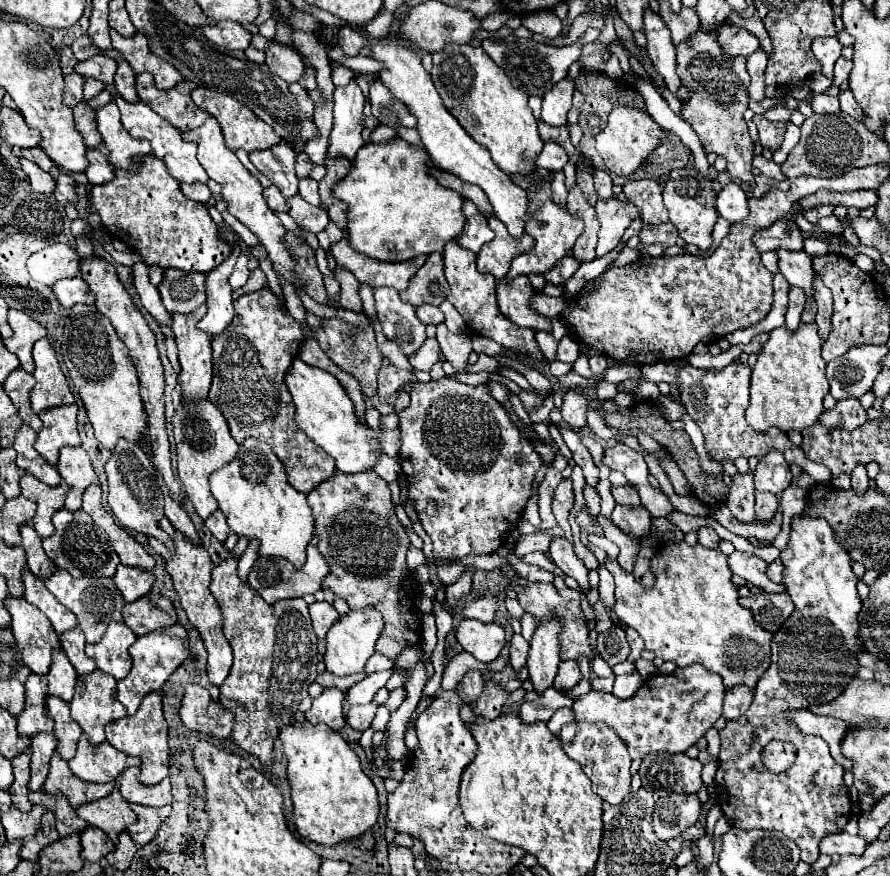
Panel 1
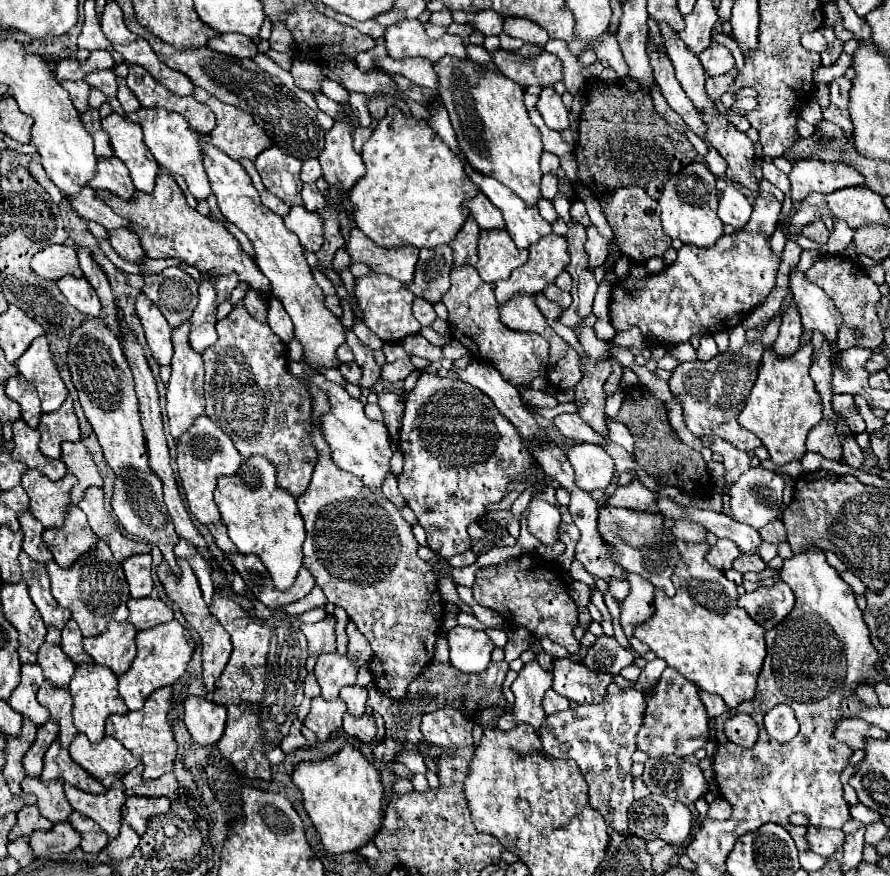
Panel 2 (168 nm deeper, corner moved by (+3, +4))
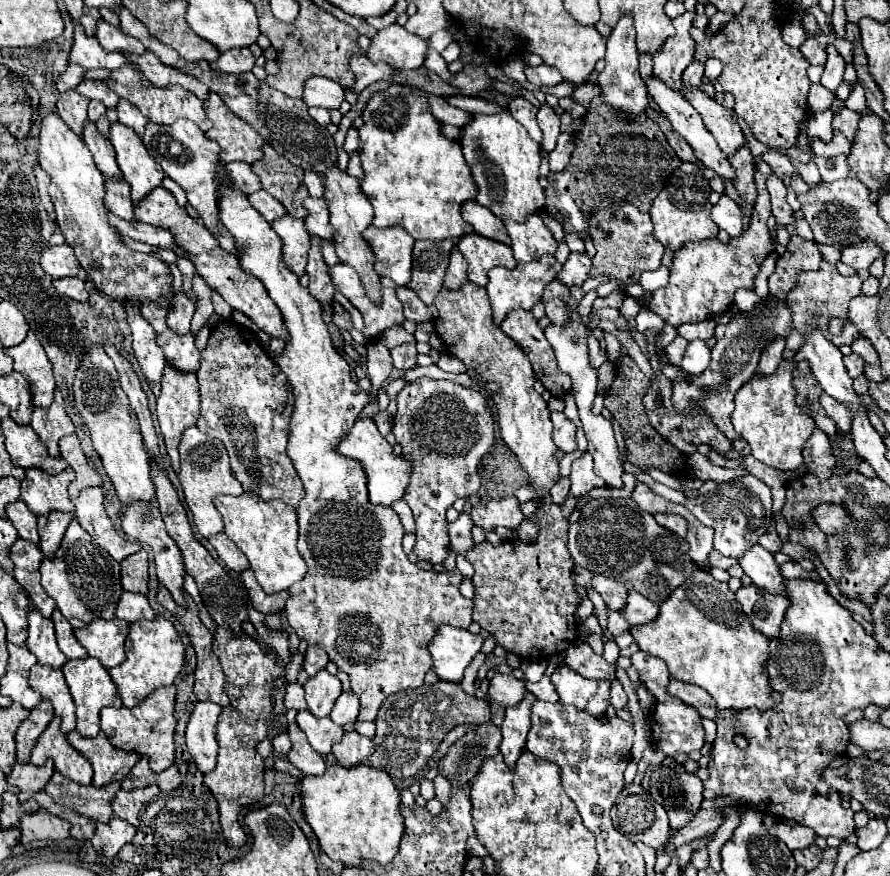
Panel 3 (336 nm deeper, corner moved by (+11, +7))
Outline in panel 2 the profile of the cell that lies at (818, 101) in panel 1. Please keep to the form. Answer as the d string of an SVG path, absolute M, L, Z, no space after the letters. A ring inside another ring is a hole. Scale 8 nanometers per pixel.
M830 103L826 109L822 109L822 115L824 115L826 119L834 121L838 127L842 127L842 129L846 131L846 135L852 135L852 123L850 123L848 111L842 111L842 109L838 109L838 107L834 107L834 105Z

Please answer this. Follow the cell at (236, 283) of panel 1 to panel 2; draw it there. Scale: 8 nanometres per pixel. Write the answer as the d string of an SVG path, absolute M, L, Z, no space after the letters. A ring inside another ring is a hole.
M230 273L230 275L224 275L224 277L218 277L218 281L216 281L216 287L218 287L218 303L226 301L236 285L238 285L238 275L236 275L236 273Z

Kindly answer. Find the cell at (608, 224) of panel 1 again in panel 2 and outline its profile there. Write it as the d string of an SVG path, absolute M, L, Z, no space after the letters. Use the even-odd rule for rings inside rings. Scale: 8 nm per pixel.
M594 225L588 227L588 241L586 241L586 253L588 253L588 261L590 261L590 267L598 267L606 261L608 257L608 239L602 237L598 233L598 229Z

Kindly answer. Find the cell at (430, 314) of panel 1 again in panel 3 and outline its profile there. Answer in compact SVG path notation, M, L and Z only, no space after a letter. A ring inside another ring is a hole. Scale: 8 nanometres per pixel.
M400 286L396 290L396 294L398 294L398 300L404 306L404 316L408 320L412 320L412 322L428 322L428 320L432 320L430 308L418 298L418 294L412 288Z

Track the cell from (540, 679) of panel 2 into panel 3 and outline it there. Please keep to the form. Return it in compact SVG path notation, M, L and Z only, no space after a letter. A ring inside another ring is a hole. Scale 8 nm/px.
M526 694L522 704L518 704L516 708L506 708L504 722L500 726L502 742L500 742L498 750L504 756L508 768L516 766L516 760L520 758L520 754L524 750L526 736L530 730L530 702L532 700L536 700L534 694Z

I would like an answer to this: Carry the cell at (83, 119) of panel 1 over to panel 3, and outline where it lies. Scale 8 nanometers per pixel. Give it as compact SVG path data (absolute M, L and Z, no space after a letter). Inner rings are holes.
M86 122L86 128L84 128L84 136L82 136L84 144L88 146L88 150L92 152L94 156L94 162L98 166L98 170L108 176L108 178L120 178L122 172L116 164L116 156L114 156L114 148L112 144L96 130L96 126L92 122Z

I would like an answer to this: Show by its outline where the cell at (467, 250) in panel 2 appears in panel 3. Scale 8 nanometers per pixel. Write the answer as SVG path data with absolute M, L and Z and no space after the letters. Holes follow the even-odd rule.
M454 248L452 256L450 256L450 266L448 266L448 270L446 270L444 288L454 292L454 290L458 290L464 282L466 282L466 260L462 260L462 256L458 256L458 248Z

